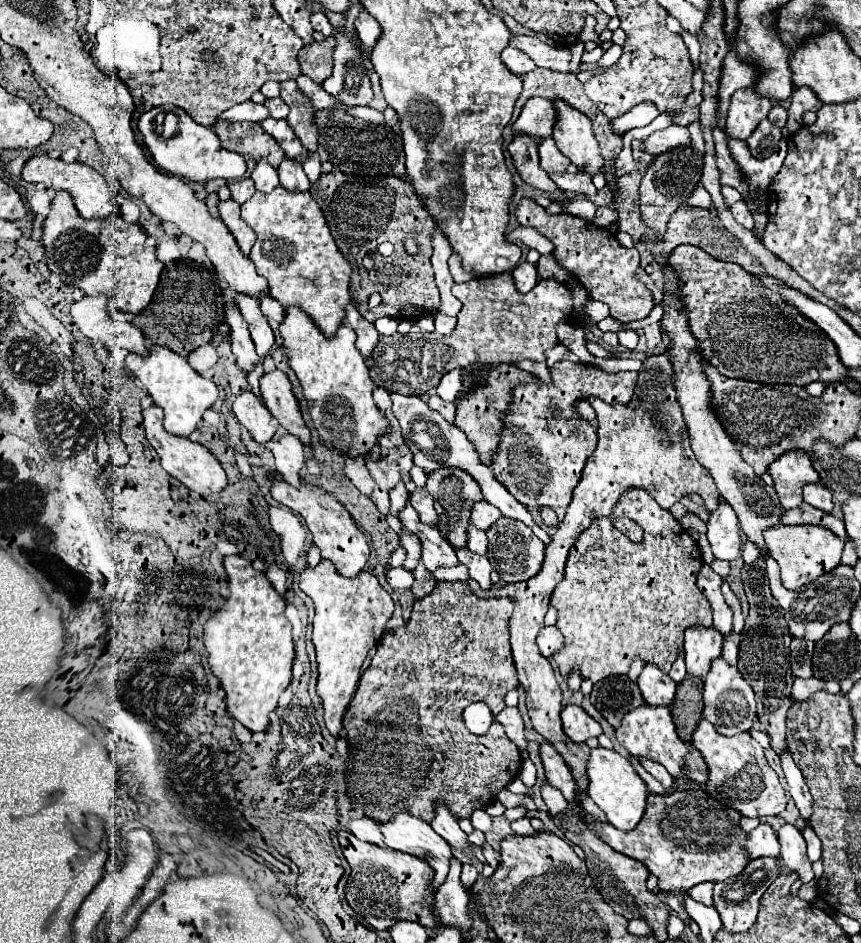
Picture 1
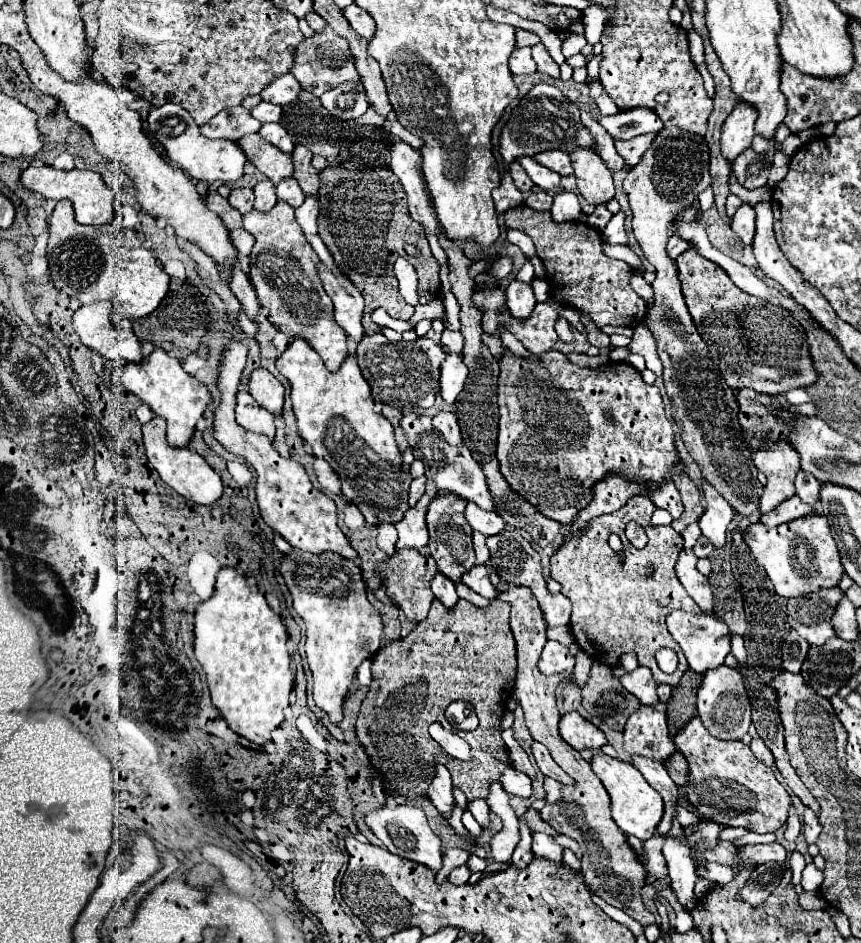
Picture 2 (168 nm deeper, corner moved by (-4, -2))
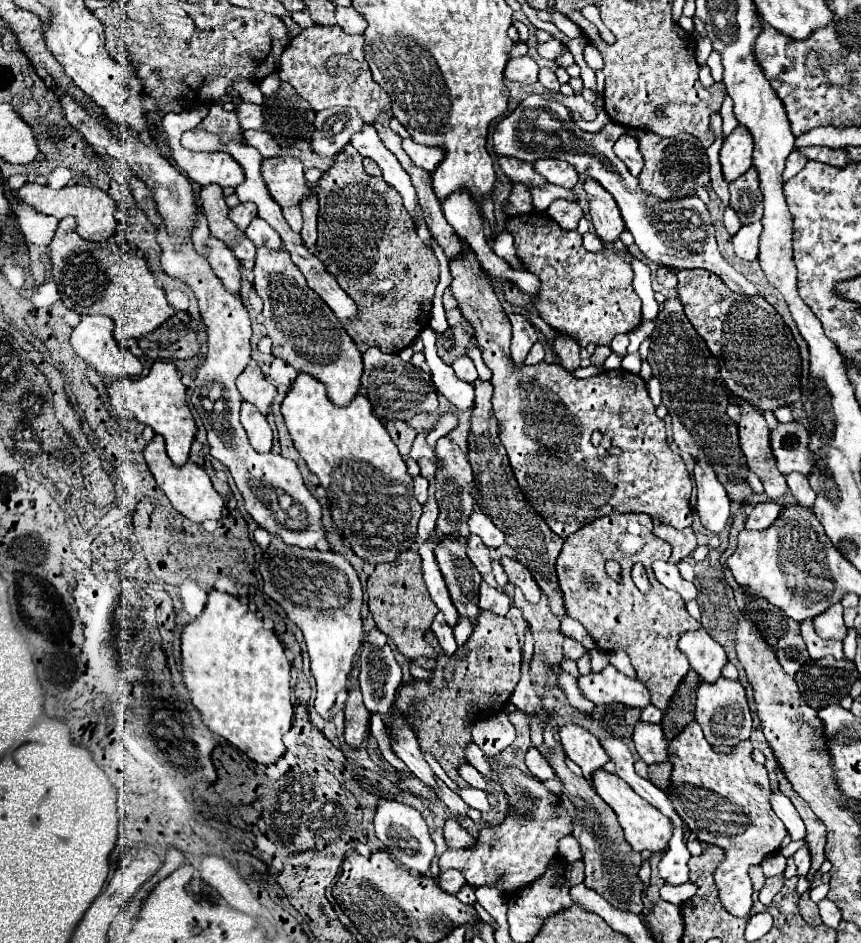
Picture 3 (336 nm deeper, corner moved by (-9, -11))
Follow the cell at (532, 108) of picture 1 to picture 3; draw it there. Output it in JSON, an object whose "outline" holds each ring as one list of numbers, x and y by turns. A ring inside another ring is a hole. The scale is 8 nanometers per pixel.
{"outline":[[530,94,520,106,506,116,494,130,494,152,498,156,518,158,524,162,536,162,540,158,558,158,570,162,580,176,590,176,600,182,618,202,626,228,632,232,634,242,652,262,678,270,704,268,722,278,722,282,744,296,760,296,758,288,748,282,736,268,732,268,720,254,714,238,714,226,710,222,708,206,698,196,688,196,674,202,658,200,646,192,640,192,638,178,630,174,624,162,614,154,614,142,624,134,624,128,610,122,604,130,590,134,578,128,568,108,556,100,548,100,540,94]]}

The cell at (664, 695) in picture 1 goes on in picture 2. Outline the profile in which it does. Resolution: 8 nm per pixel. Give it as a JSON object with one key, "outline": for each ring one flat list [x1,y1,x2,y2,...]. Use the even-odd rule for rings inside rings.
{"outline":[[621,665,611,667,611,675,619,679,619,683,633,693,643,705,657,705,657,685,647,667,637,667,635,671,625,671]]}

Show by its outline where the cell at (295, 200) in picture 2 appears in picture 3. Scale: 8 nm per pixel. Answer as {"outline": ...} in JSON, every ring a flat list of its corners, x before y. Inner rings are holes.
{"outline":[[288,206,288,210,284,210,284,218,288,220,288,224,294,232,302,230,302,210,300,210,300,206]]}

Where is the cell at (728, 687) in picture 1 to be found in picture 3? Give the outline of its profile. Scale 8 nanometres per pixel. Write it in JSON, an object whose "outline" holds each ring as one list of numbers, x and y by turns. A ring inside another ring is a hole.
{"outline":[[718,678,712,684,702,682,696,690,696,722,702,726,704,736,712,746,736,746,742,740,748,740,752,734,752,716,740,680]]}

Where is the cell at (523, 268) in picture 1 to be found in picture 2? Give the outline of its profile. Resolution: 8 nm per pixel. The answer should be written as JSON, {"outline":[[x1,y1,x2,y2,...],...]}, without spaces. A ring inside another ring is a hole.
{"outline":[[513,281,509,287,507,287,507,309,509,313,523,321,523,319,529,319,529,315,533,313,533,307,535,307,535,295,533,295,533,289,531,285,527,283,519,283,519,281]]}

